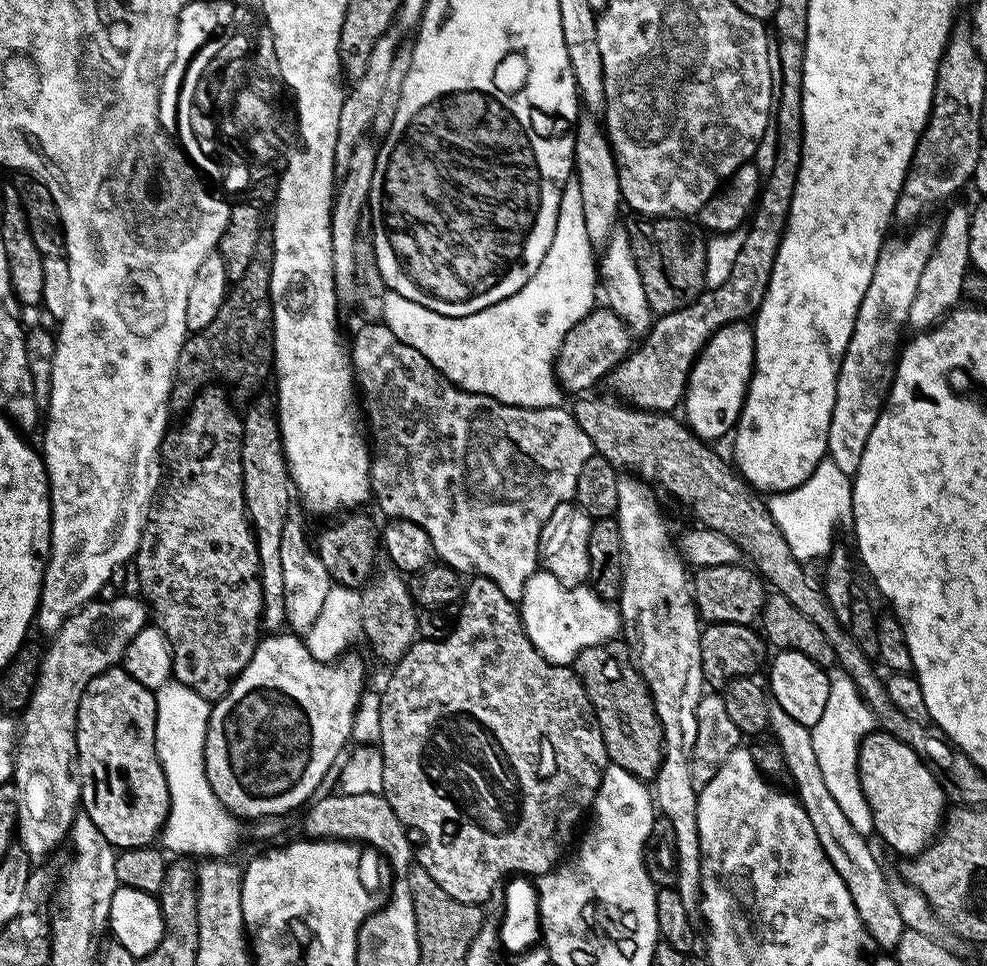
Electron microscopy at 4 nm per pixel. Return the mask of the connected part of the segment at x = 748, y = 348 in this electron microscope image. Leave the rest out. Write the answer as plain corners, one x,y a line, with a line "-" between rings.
747,323
728,324
708,339
690,370
688,389
684,391
682,401
683,419
693,436
699,436
705,442
716,442
712,440
727,437
735,429
755,363
756,337

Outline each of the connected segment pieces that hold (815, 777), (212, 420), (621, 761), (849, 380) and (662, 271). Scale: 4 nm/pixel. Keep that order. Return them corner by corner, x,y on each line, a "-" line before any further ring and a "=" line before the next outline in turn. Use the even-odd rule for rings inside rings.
774,702
768,705
768,728
781,747
785,766
792,778
790,784
794,795
806,810
806,818
810,818
810,826
814,826
814,834
818,834
818,842
826,858
830,858
834,870
838,870
842,882
846,882
846,890
850,890
850,898
854,898
854,910
858,910
862,926
866,926
877,949
895,949
905,927
902,914
898,914
898,906
894,906
889,877
884,877
884,872
868,845
869,841
858,834
854,826
850,826
846,814
842,814
838,802
834,802
830,789
826,787
822,769
818,767
818,757
814,754
811,728
807,728
802,722
794,722
794,718
790,718
790,714
786,714
786,710
782,710
782,706
=
220,386
205,388
189,406
180,428
173,427
165,435
162,464
168,467
168,477
144,522
144,533
134,557
140,579
139,595
146,601
155,627
166,634
172,647
175,683
184,684
209,702
222,699
250,662
262,639
264,615
256,534
244,509
244,421
227,394
=
617,638
598,646
590,646
576,656
574,671
592,703
602,738
606,742
609,761
622,766
622,770
630,770
630,774
639,780
655,781
664,760
664,735
652,696
646,682
640,677
640,670
632,659
629,645
=
928,222
913,227
909,232
912,233
901,244
880,249
880,257
874,266
870,286
866,286
862,306
858,306
858,318
854,318
854,330
836,379
836,401
830,418
827,459
832,460
834,466
838,466
838,470
849,478
855,477
862,462
862,450
866,450
866,438
870,438
870,430
874,430
874,422
878,422
892,388
896,361
902,347
900,327
903,329
907,325
910,302
914,302
914,294
918,290
918,278
922,278
922,270
936,245
937,229
931,228
=
674,216
644,218
636,229
628,232
628,244
642,278
642,290
646,290
648,308
656,316
682,310
698,299
705,291
704,263
708,257
705,233
691,219

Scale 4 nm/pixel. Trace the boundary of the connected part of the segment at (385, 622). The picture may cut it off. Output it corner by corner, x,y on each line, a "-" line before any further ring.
391,566
381,567
368,577
360,597
360,630
363,639
368,639
377,656
385,660
388,666
395,666
418,639
417,606
408,593
407,579

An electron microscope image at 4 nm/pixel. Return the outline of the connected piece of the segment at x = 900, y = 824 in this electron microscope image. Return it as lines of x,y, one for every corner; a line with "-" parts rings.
883,730
869,732
858,750
858,778
862,782
862,794
870,806
875,835
877,837
880,835
885,846
893,848
900,858
916,856
936,839
946,815
946,807
944,808
946,797
942,786
938,786
934,774
930,774
922,758
918,758
918,754
914,754
914,750
906,746
906,742
894,738

